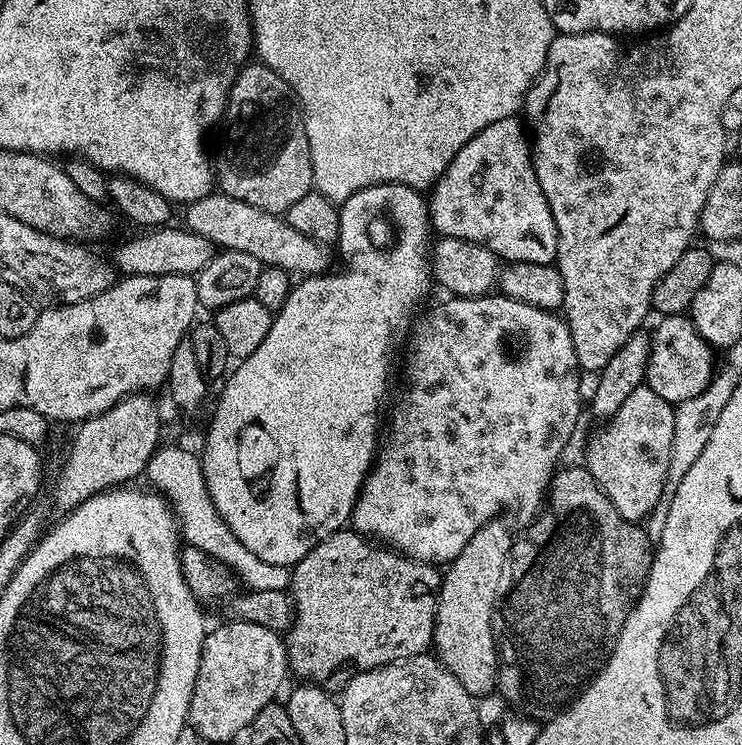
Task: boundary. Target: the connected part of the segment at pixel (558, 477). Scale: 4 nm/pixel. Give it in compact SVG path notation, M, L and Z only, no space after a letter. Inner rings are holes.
M580 466L580 468L564 468L561 467L559 471L553 475L550 481L550 487L546 493L546 503L543 505L542 511L537 515L534 523L527 529L528 537L525 540L520 540L520 538L513 539L512 541L512 554L510 557L510 580L512 576L512 585L507 585L506 595L503 597L502 603L498 608L498 627L495 629L494 635L497 639L496 651L498 653L499 668L496 674L496 682L498 685L498 692L501 692L510 703L511 706L517 713L523 714L527 717L531 717L537 722L547 721L549 718L556 715L558 709L561 706L567 705L569 701L573 699L591 681L592 677L608 663L608 656L612 652L612 646L616 643L616 635L622 630L622 626L626 622L626 618L630 614L630 610L635 606L636 599L642 595L644 592L644 583L646 578L650 574L650 566L652 565L652 558L654 555L654 540L652 540L648 535L650 535L649 529L647 527L641 526L639 523L622 518L622 514L618 514L618 510L614 510L614 502L610 502L610 498L606 498L606 494L598 486L598 482L594 482L594 478L589 474L587 467Z

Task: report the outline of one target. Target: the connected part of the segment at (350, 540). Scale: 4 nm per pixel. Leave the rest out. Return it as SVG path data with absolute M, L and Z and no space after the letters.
M341 530L324 540L319 540L306 556L291 565L290 595L294 609L294 619L286 632L288 667L301 681L317 685L325 690L340 690L359 672L369 672L381 668L383 664L394 664L397 660L409 660L411 656L423 656L432 648L432 631L436 621L436 594L440 591L442 572L437 565L425 564L423 560L411 560L401 552L395 551L355 530Z

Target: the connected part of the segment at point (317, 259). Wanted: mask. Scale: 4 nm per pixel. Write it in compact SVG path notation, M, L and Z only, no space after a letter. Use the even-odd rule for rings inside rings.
M211 192L188 204L183 212L183 223L189 231L201 234L221 249L251 254L265 267L286 269L298 276L323 275L331 267L331 249L327 245L299 234L281 215L260 210L233 196Z

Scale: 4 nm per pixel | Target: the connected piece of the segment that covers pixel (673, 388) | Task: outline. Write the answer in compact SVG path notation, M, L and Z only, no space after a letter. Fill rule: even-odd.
M687 315L666 316L659 321L656 333L651 333L652 349L648 359L648 375L646 386L658 394L658 398L666 398L673 406L681 404L683 400L694 398L706 390L712 381L714 367L712 368L712 355L714 349L698 334Z

